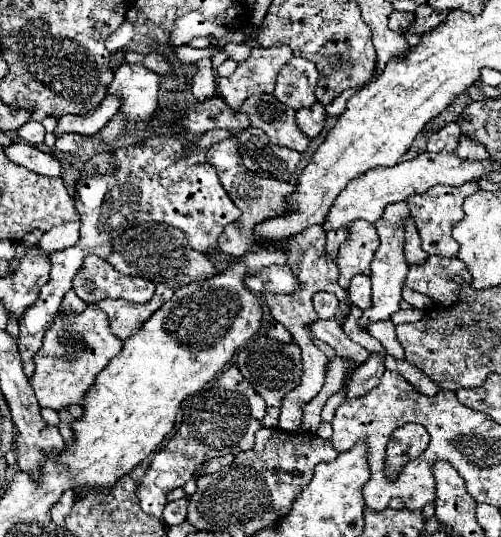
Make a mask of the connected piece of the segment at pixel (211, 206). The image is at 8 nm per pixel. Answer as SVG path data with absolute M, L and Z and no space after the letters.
M226 130L206 132L206 136L202 136L202 140L194 144L194 152L190 152L190 156L182 156L182 144L178 144L174 136L150 134L142 144L136 142L132 146L114 150L112 162L116 170L112 174L82 176L78 180L74 200L82 222L80 240L66 250L50 254L50 280L42 286L38 304L32 304L20 318L18 352L22 356L22 370L28 378L34 370L34 352L38 352L38 348L42 346L44 332L52 326L64 294L72 288L72 276L78 272L78 268L82 268L82 260L88 254L106 258L112 252L110 240L114 236L138 222L150 220L182 228L192 248L198 248L202 252L208 252L208 248L214 248L218 244L218 238L224 232L226 224L238 220L240 210L232 204L226 190L222 188L216 170L206 160L206 152L212 144L230 136L232 132Z

